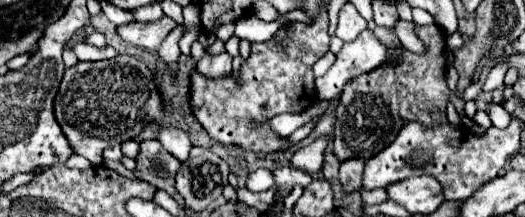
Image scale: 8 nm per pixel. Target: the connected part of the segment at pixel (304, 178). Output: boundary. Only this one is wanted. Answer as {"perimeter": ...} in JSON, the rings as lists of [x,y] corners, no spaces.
{"perimeter":[[[279,168],[273,172],[275,174],[275,188],[279,186],[307,186],[311,182],[311,176],[307,172],[301,172],[297,168]]]}

